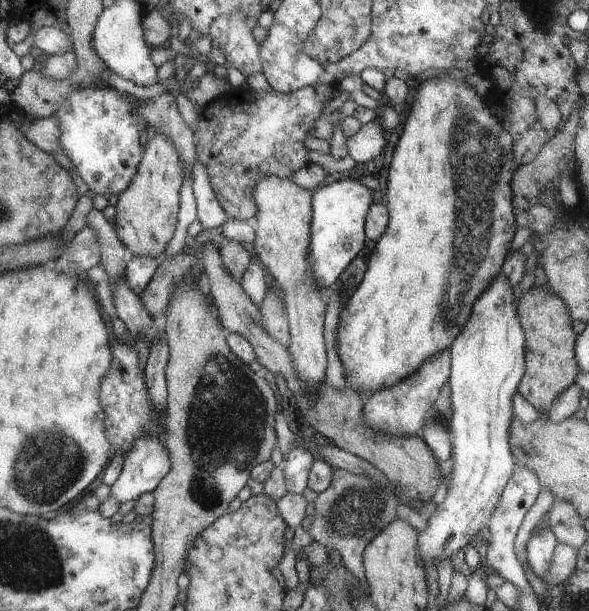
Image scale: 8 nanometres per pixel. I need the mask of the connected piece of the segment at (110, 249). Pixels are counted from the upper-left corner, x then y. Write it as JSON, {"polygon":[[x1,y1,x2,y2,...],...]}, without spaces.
{"polygon":[[90,209,86,215,86,223,96,233,96,239,102,249,99,264,102,265,103,271,108,272,112,288,112,285,118,281,118,277,126,275,126,266,130,256,128,249,119,240,116,231,114,231,114,224,108,223,102,210]]}

